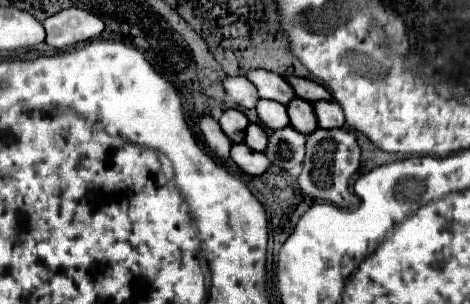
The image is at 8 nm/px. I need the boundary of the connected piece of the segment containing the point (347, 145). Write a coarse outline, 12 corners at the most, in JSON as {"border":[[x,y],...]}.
{"border":[[317,128],[297,180],[315,200],[355,204],[359,168],[347,130]]}

